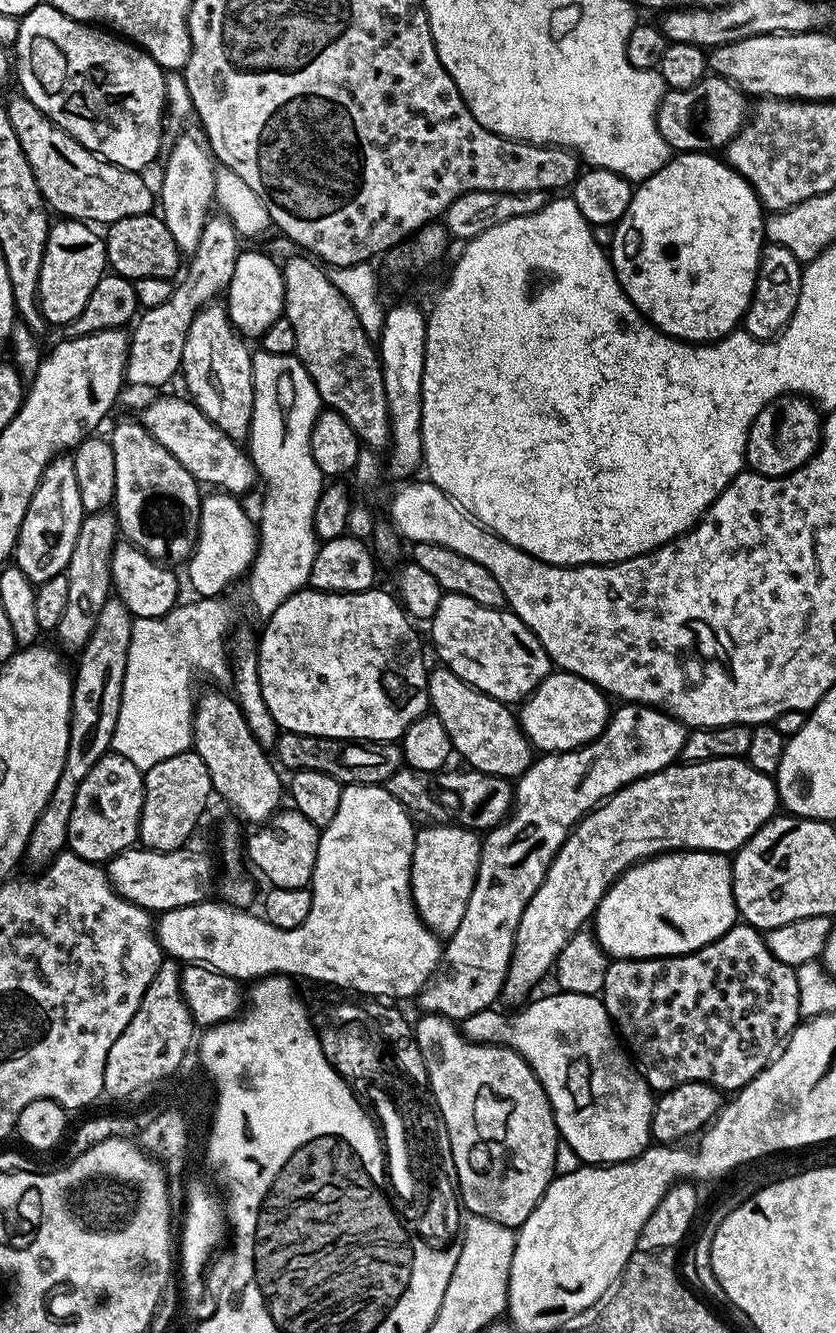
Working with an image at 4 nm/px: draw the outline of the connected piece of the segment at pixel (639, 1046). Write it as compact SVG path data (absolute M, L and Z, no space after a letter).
M737 922L733 924L732 929L725 936L718 938L713 944L708 944L704 948L706 949L704 956L716 956L716 958L720 958L720 964L722 964L722 968L720 968L722 972L718 976L718 982L720 982L718 988L720 990L718 990L718 998L716 998L718 1000L718 1026L660 1026L654 1020L654 992L652 992L652 968L654 968L654 960L613 959L606 970L606 982L604 983L602 999L608 1011L608 1017L611 1018L617 1033L622 1037L627 1051L634 1057L635 1067L639 1068L640 1075L643 1076L653 1093L669 1092L671 1088L677 1088L686 1082L702 1082L703 1084L710 1084L714 1088L719 1088L725 1093L735 1093L737 1090L745 1088L763 1068L768 1066L768 1063L777 1055L781 1045L792 1035L792 1031L795 1030L796 1025L801 1023L802 1017L800 1014L800 1003L798 1002L800 991L798 990L796 969L793 965L786 962L778 962L778 958L774 958L774 954L770 954L767 939L757 929L753 928L752 925Z

